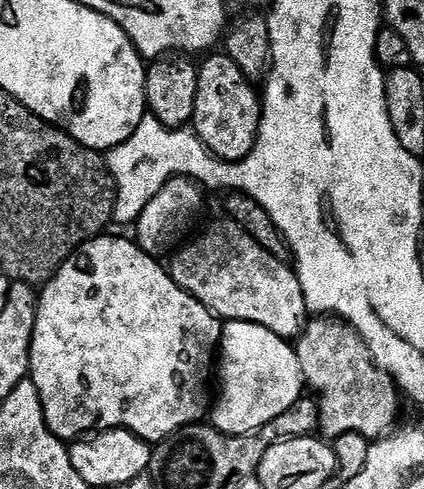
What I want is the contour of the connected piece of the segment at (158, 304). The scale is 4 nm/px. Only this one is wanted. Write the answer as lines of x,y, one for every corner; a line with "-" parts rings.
101,234
94,240
87,240
62,267
58,269
47,284
43,285
36,306
34,338
32,339
32,367
30,378
40,395
44,417
48,429
65,442
75,442
89,434
108,432
111,428
124,428
149,442
167,440
181,428
199,424
209,415
208,379
214,376
214,357
220,347
221,321
198,298
194,298
178,282
174,282
171,271
164,268
157,257
143,252
135,239
123,240
120,236

